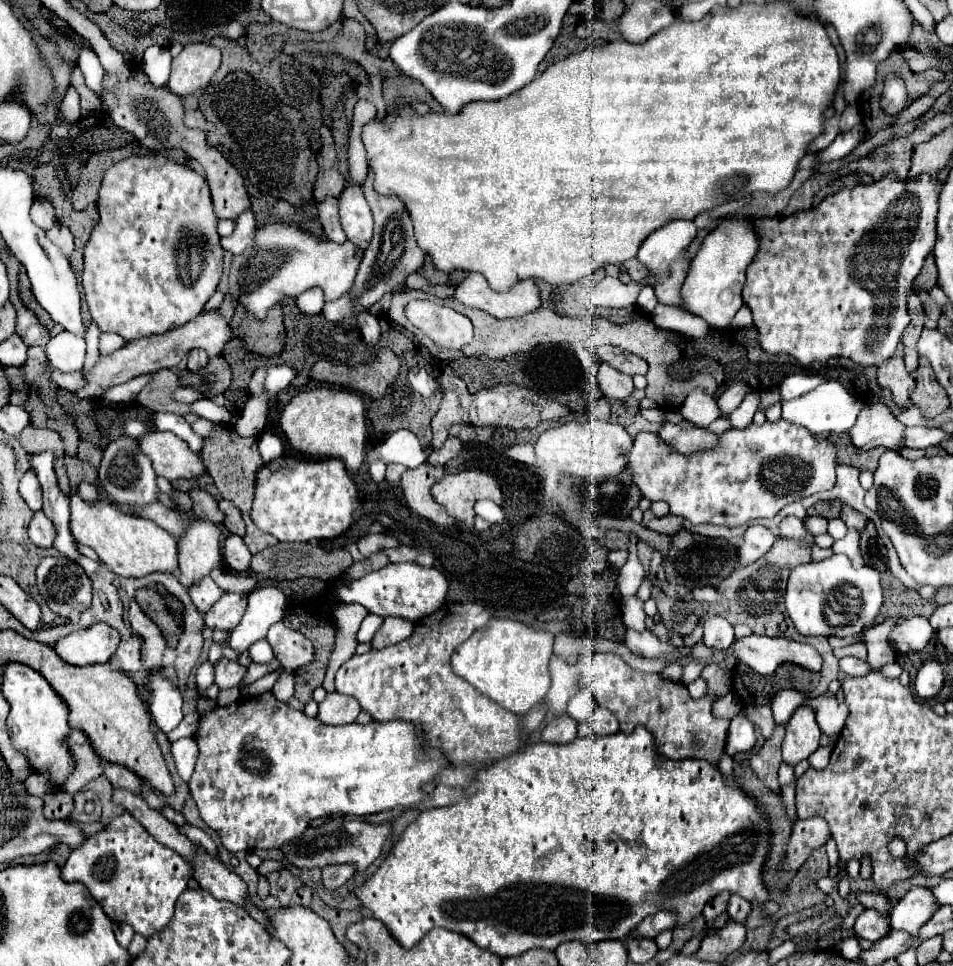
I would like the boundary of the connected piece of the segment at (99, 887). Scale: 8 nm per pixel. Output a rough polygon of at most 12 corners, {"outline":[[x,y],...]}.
{"outline":[[130,814],[62,866],[112,922],[170,922],[192,868]]}

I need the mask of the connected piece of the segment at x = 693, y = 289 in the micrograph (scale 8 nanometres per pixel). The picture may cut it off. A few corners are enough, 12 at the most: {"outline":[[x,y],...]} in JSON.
{"outline":[[722,220],[682,286],[688,312],[726,328],[760,240],[750,220]]}

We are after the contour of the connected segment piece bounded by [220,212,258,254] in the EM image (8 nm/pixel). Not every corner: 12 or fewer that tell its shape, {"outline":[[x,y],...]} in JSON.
{"outline":[[244,212],[230,236],[220,238],[232,254],[250,248],[258,228],[254,212]]}

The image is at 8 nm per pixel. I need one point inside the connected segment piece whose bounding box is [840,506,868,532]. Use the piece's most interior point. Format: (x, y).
(852, 519)

